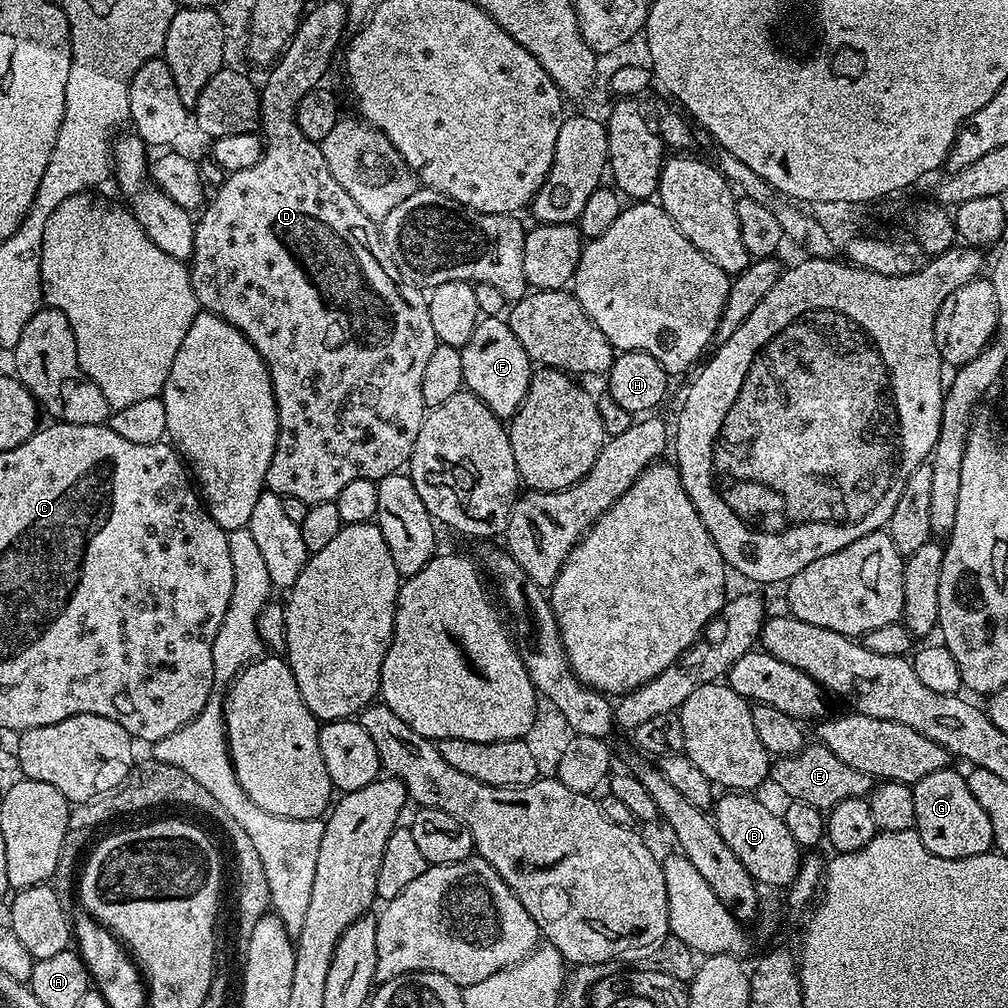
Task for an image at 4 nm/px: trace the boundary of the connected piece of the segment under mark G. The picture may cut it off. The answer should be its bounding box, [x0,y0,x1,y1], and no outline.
[912,766,993,858]

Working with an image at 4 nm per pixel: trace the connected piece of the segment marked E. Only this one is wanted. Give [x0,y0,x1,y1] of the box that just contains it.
[770,742,874,810]

